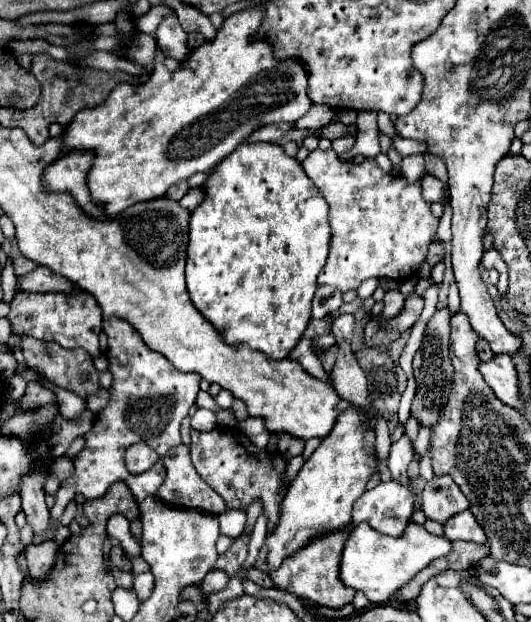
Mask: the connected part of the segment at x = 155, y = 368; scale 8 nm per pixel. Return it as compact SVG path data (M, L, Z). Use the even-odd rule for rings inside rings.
M108 317L102 321L102 329L104 333L108 335L108 361L110 361L110 373L112 373L112 385L110 385L110 401L108 405L98 413L92 429L84 435L86 439L86 445L84 449L74 457L74 473L72 477L68 477L66 481L60 483L60 489L56 493L56 503L54 507L50 509L50 515L54 519L58 519L66 505L80 493L84 495L86 499L100 499L104 497L104 493L108 491L108 487L116 481L124 481L132 495L136 497L136 503L142 503L148 495L154 495L158 491L158 487L164 483L164 477L166 477L166 467L164 467L164 461L162 457L176 445L180 445L180 423L182 419L188 415L190 407L194 405L196 401L196 395L200 391L200 375L198 373L182 373L178 371L164 355L152 351L144 341L142 337L136 333L136 329L126 323L124 319L118 319L118 317ZM134 443L146 443L150 445L158 455L160 455L160 461L144 471L142 475L132 475L126 465L124 465L124 453L130 445Z

